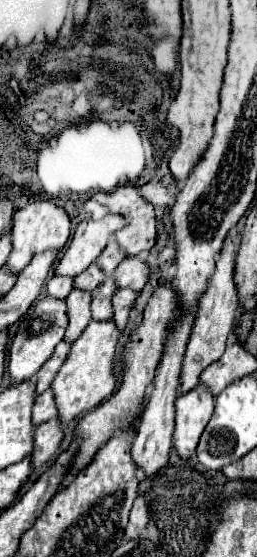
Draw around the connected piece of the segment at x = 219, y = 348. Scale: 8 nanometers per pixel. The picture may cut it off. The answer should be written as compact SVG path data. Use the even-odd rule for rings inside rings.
M227 237L221 249L213 279L209 279L209 287L205 289L205 295L201 295L201 307L197 307L197 323L193 323L193 331L189 335L189 343L187 343L187 351L185 351L183 367L181 367L181 383L179 383L181 395L199 385L201 369L205 369L209 363L215 363L223 355L225 341L233 331L233 323L239 315L239 297L237 297L237 289L233 283L235 257L237 257L237 249Z

